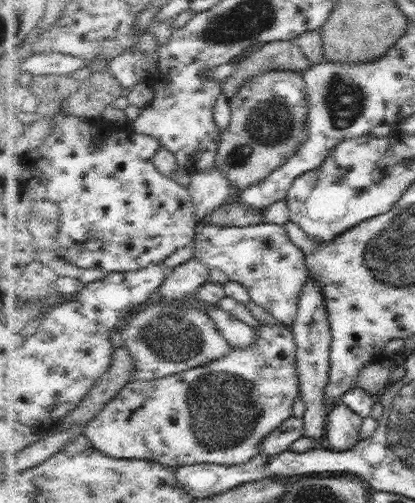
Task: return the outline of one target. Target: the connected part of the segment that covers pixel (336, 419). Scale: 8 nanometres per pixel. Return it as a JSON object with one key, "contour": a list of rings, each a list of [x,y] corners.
{"contour":[[[342,401],[329,415],[325,441],[337,452],[352,450],[362,442],[363,428],[363,416]]]}

